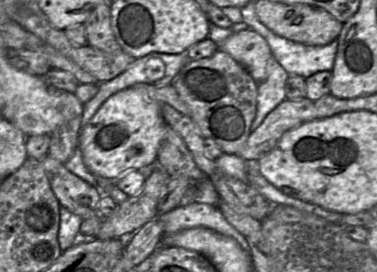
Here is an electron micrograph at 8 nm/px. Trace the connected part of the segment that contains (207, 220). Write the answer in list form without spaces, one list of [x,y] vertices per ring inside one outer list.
[[[183,201],[181,206],[160,216],[159,220],[162,221],[164,235],[197,227],[206,228],[233,238],[243,250],[249,253],[245,238],[226,221],[218,207]]]

